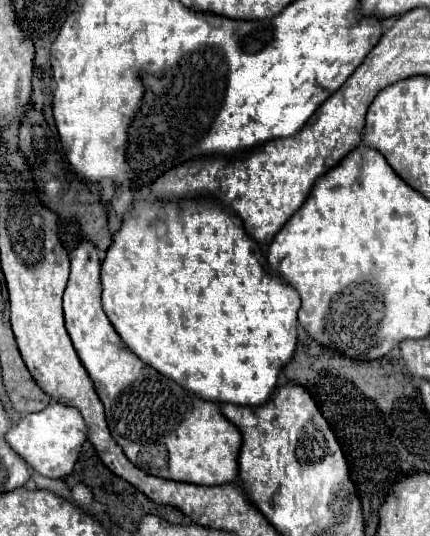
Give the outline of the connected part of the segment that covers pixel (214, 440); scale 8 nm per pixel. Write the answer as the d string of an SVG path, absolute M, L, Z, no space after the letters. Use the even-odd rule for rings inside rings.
M82 241L72 253L72 269L68 287L64 291L64 317L66 329L74 343L74 349L94 381L96 393L106 407L106 421L114 441L124 449L126 457L140 469L162 479L174 479L194 485L224 485L238 479L238 455L242 447L240 431L226 421L220 407L212 401L200 401L194 393L184 391L172 379L162 377L156 369L142 363L128 347L108 321L102 309L102 287L100 282L101 254L94 243Z

